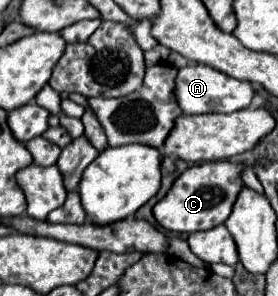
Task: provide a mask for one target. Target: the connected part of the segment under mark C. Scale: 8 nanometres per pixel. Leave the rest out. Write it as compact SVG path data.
M205 162L187 168L171 186L171 190L153 206L155 220L171 232L195 232L195 230L209 230L217 224L223 224L231 214L235 198L243 188L239 178L243 164L233 162Z

